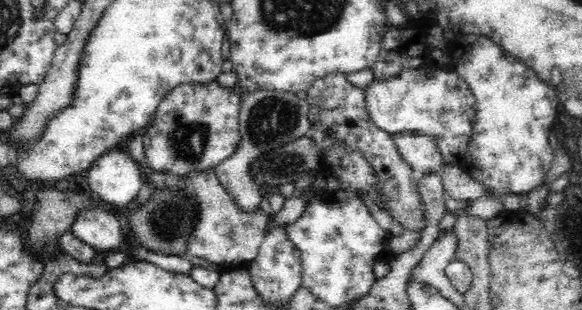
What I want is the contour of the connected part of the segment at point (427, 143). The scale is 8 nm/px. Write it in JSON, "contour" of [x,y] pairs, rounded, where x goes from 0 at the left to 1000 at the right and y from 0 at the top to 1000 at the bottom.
{"contour":[[[694,423],[677,429],[674,448],[687,503],[706,535],[715,577],[727,561],[759,552],[765,529],[761,503],[741,439]]]}

